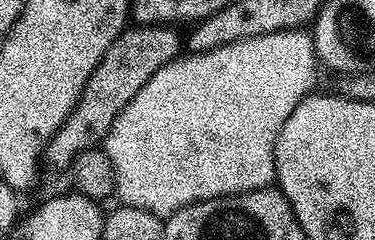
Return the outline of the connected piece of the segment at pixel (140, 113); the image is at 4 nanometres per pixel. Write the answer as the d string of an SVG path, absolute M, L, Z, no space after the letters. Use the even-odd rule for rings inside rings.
M284 28L282 32L263 34L259 38L236 40L227 46L219 46L210 52L194 52L182 54L167 66L163 66L149 79L147 86L127 102L127 106L115 118L111 130L103 141L103 151L113 167L113 187L115 196L122 205L147 210L151 214L168 218L180 208L187 208L201 200L214 200L220 196L234 196L240 192L250 192L260 188L268 188L277 179L275 170L275 142L279 138L279 130L283 130L283 122L291 118L291 110L303 102L305 96L314 91L313 83L317 80L319 61L317 51L313 49L313 37L308 31L299 28Z

